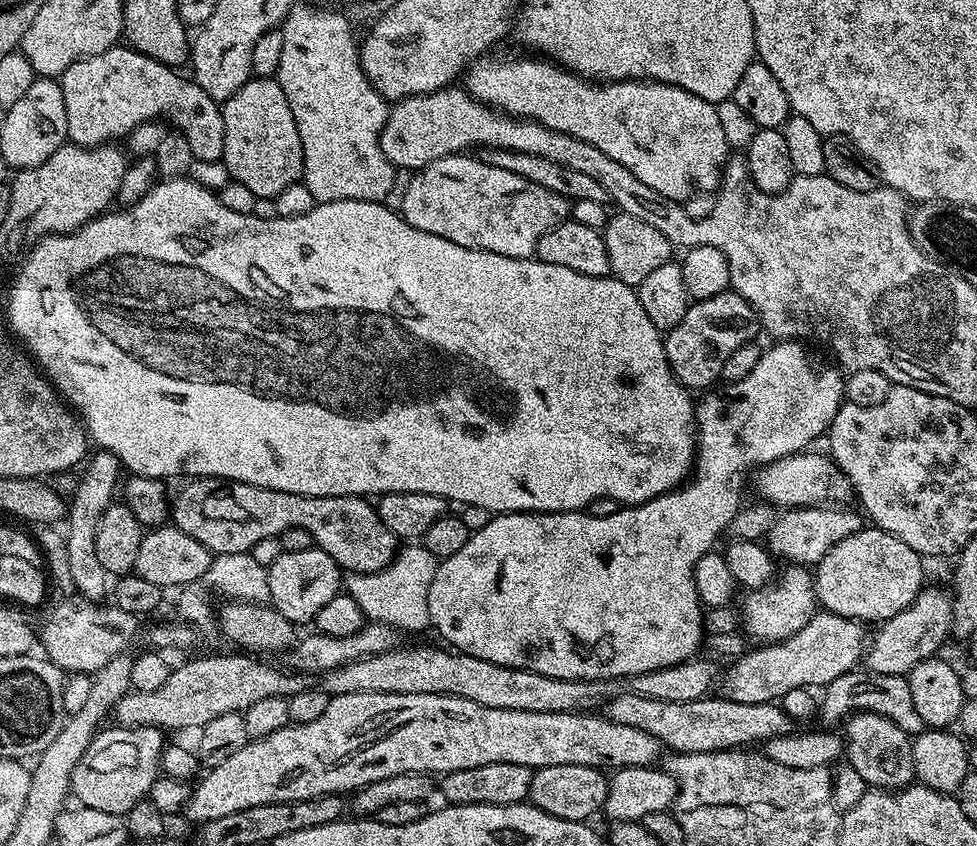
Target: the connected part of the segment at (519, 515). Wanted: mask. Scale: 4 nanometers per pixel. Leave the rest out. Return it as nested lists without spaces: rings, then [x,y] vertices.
[[[781,340],[771,345],[773,348],[765,347],[761,351],[760,357],[758,358],[758,366],[754,366],[754,370],[750,370],[750,374],[746,374],[746,378],[742,378],[738,382],[733,384],[725,383],[724,388],[717,387],[715,390],[709,391],[707,394],[699,397],[698,403],[694,408],[694,423],[696,425],[696,459],[694,461],[694,475],[687,482],[680,485],[680,487],[674,489],[673,492],[667,492],[662,494],[658,498],[654,498],[650,502],[642,502],[641,504],[633,504],[631,506],[620,506],[616,513],[607,515],[606,518],[596,518],[588,516],[587,511],[581,510],[578,512],[501,512],[493,515],[490,522],[486,522],[486,526],[482,526],[482,530],[471,533],[466,542],[466,546],[462,546],[462,550],[458,550],[458,554],[450,554],[450,558],[439,561],[436,566],[436,573],[434,574],[434,582],[430,582],[430,594],[428,595],[428,605],[430,606],[430,624],[436,632],[441,636],[445,645],[451,646],[457,652],[466,652],[468,655],[474,658],[482,658],[486,662],[494,662],[498,666],[510,666],[511,668],[517,668],[518,670],[530,670],[531,672],[537,672],[538,674],[546,674],[550,678],[562,678],[563,680],[611,680],[613,682],[619,681],[619,676],[625,676],[625,678],[631,678],[633,676],[641,676],[647,672],[653,672],[659,668],[669,668],[675,664],[681,664],[687,660],[693,659],[697,655],[696,652],[700,646],[705,643],[706,631],[704,626],[705,609],[702,607],[700,599],[698,598],[698,592],[694,590],[694,566],[698,566],[698,558],[702,558],[702,554],[713,551],[714,545],[712,544],[716,540],[716,536],[723,537],[728,530],[728,523],[730,518],[734,518],[734,514],[740,511],[742,507],[742,499],[740,495],[744,492],[744,483],[749,483],[750,473],[753,470],[759,470],[764,465],[774,462],[778,458],[783,456],[789,456],[795,452],[805,451],[809,447],[808,444],[811,440],[816,440],[827,433],[828,428],[832,425],[832,419],[834,414],[838,414],[841,403],[844,400],[844,381],[845,377],[842,375],[839,367],[833,366],[831,363],[823,364],[820,360],[815,360],[810,353],[807,352],[805,345],[799,340]]]

